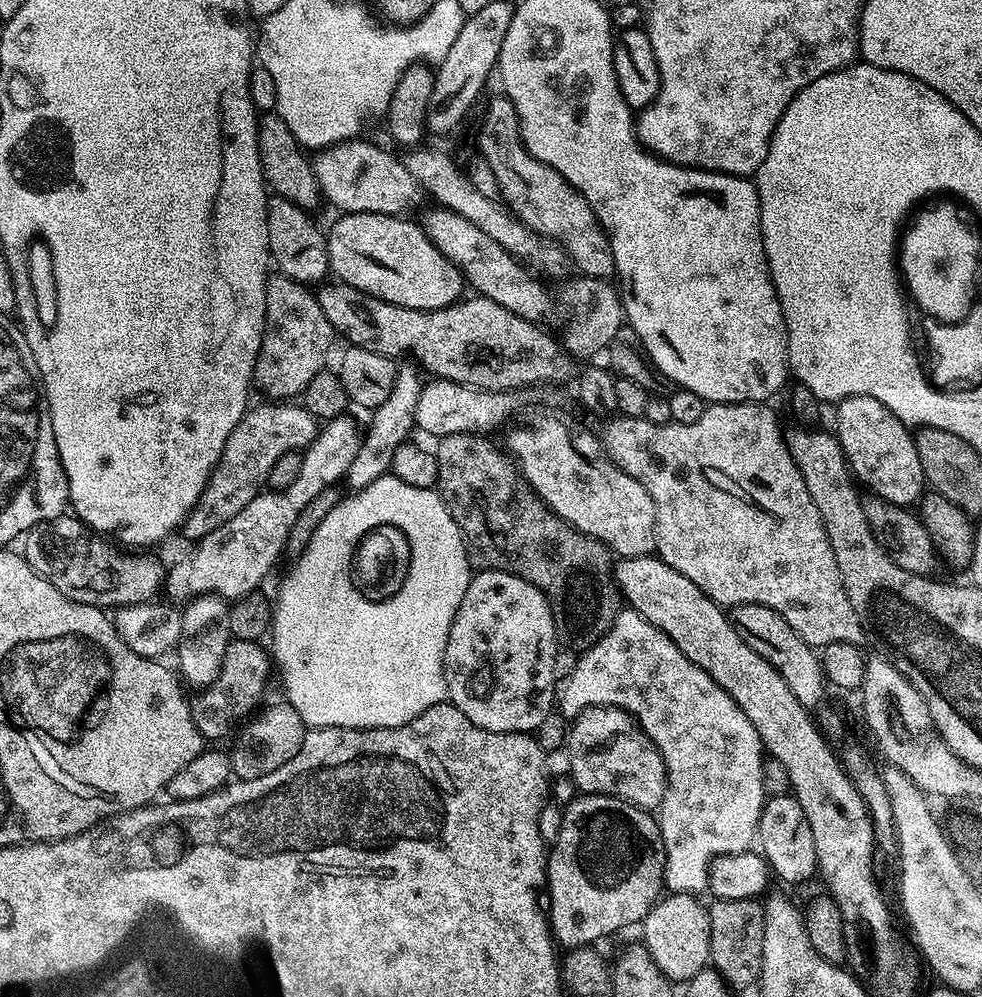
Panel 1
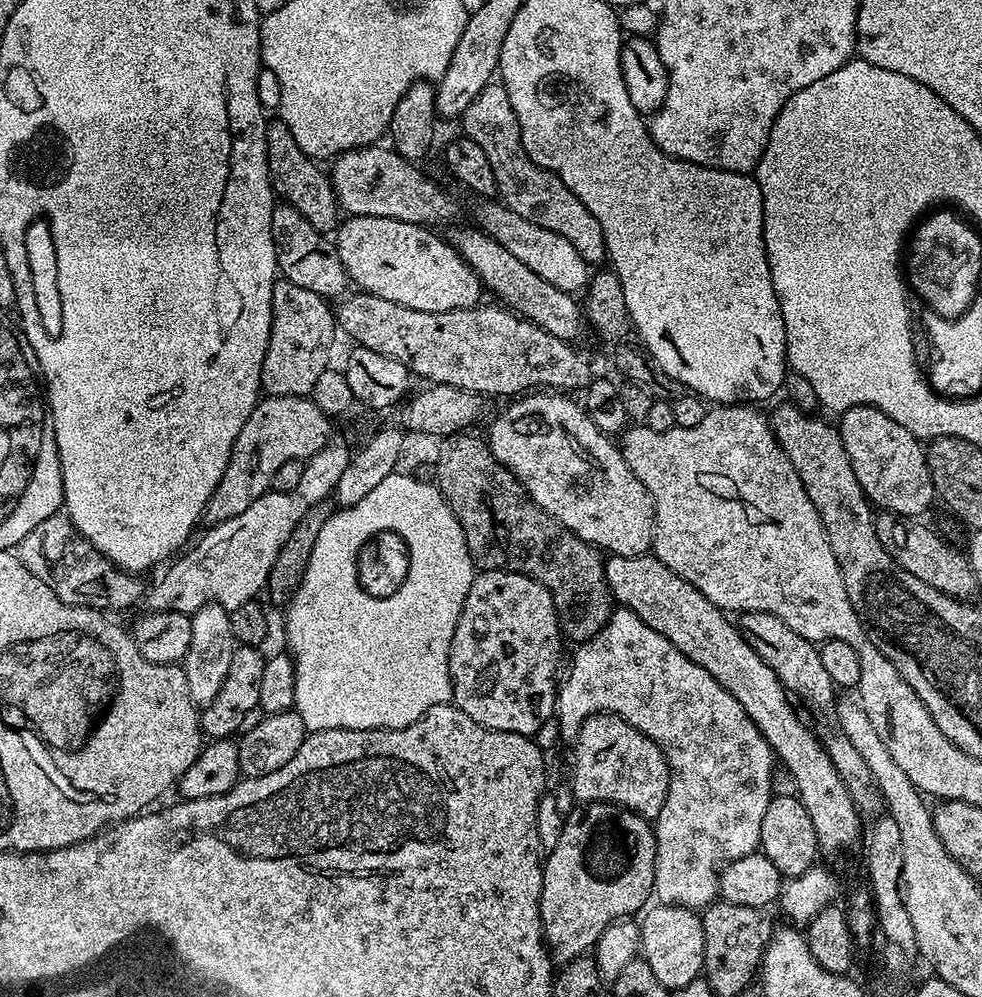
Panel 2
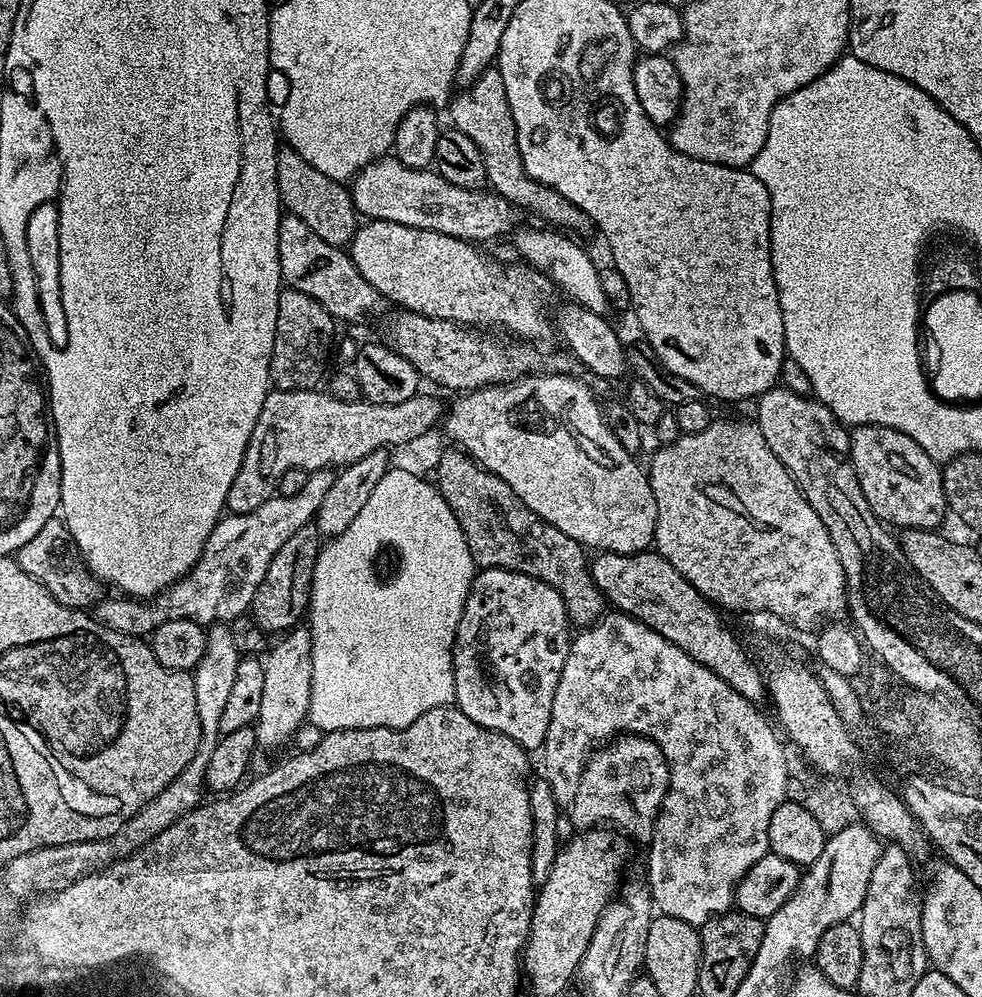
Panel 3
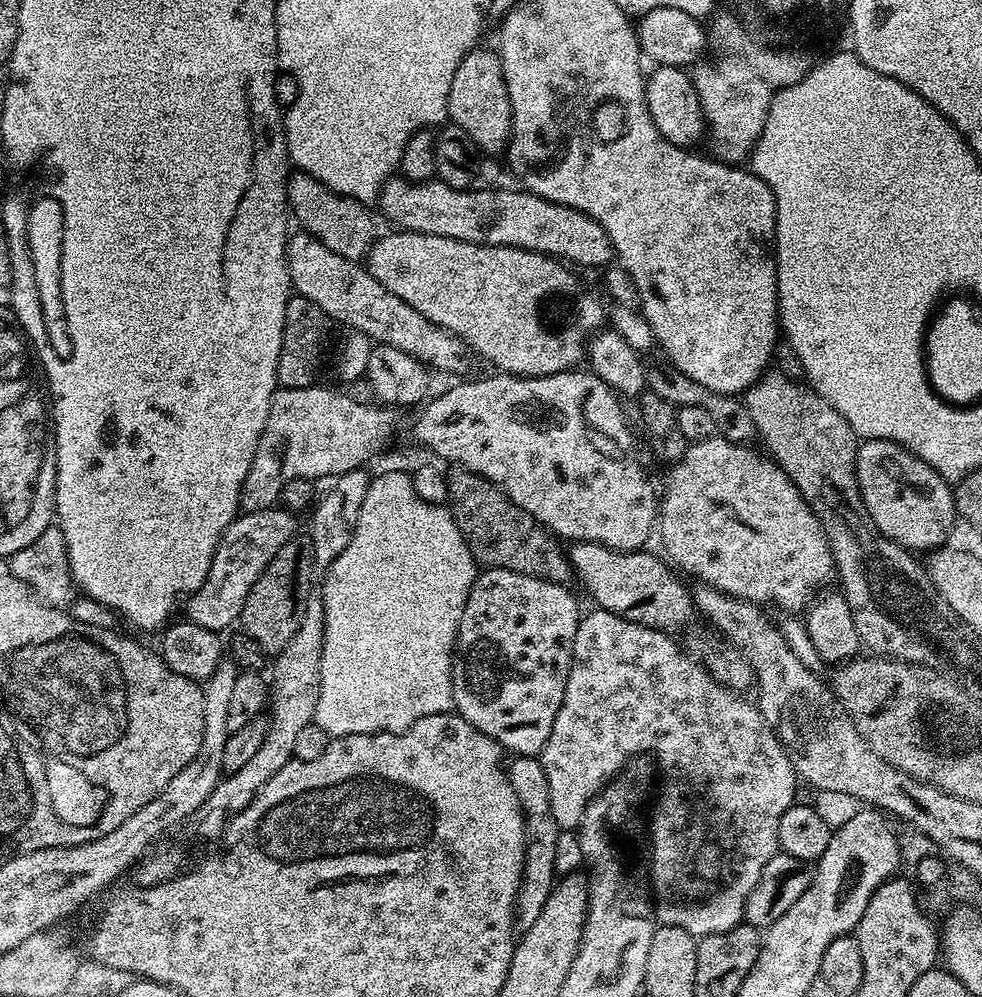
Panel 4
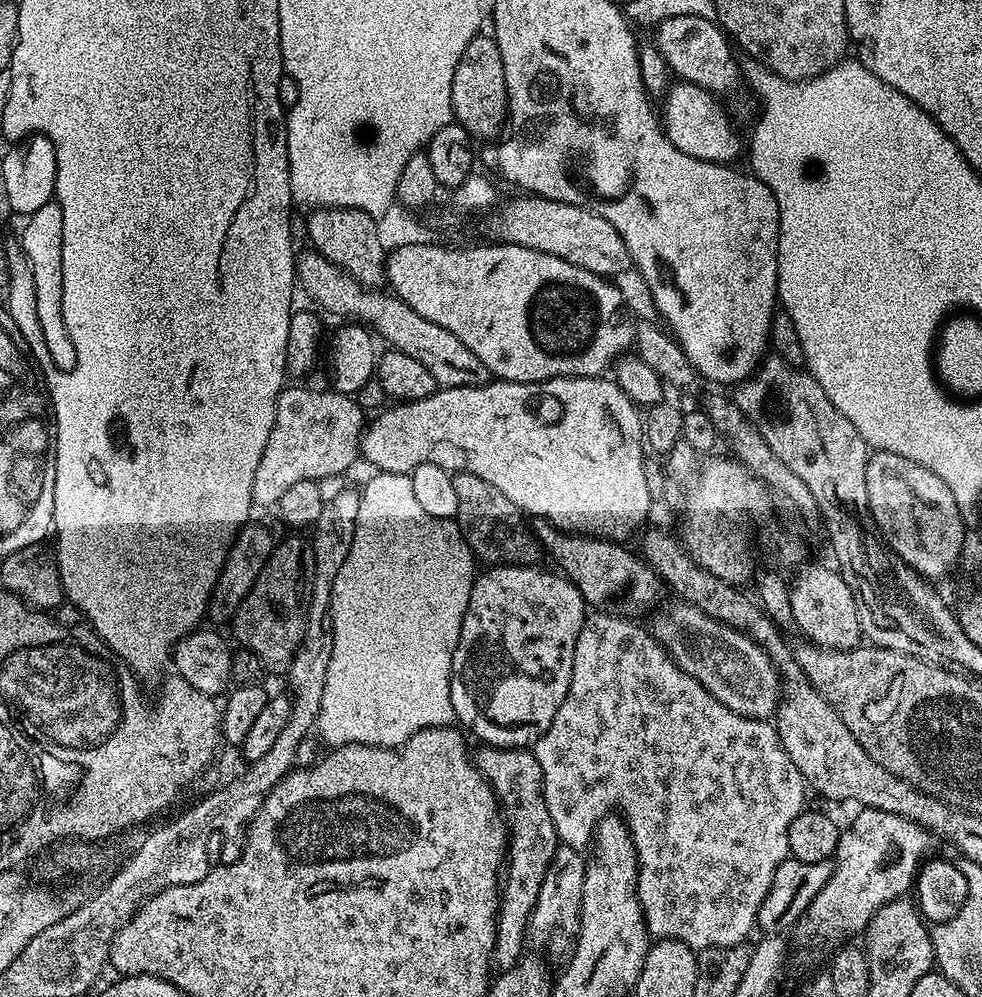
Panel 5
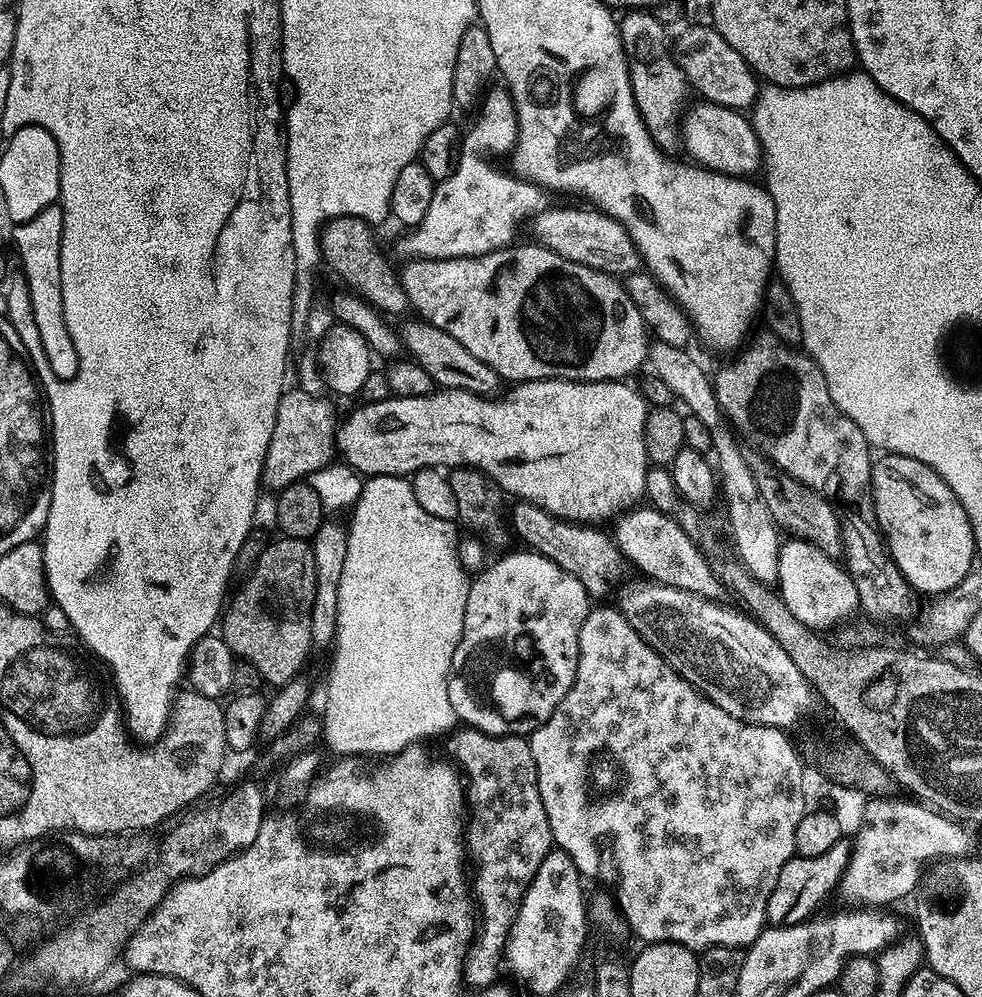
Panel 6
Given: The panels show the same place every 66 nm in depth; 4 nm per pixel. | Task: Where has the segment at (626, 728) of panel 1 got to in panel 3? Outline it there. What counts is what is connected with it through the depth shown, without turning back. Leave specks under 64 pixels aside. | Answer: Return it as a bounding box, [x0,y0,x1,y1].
[570,734,668,842]

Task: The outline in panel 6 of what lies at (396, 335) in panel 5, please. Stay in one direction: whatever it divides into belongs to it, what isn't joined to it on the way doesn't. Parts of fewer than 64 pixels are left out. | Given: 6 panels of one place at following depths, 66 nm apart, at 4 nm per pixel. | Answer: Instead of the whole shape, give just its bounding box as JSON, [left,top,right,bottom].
[398,318,501,397]

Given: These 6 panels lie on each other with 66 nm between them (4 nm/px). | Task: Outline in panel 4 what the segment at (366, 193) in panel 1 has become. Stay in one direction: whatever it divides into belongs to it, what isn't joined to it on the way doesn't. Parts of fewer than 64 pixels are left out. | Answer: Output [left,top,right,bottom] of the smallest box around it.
[380,178,614,268]

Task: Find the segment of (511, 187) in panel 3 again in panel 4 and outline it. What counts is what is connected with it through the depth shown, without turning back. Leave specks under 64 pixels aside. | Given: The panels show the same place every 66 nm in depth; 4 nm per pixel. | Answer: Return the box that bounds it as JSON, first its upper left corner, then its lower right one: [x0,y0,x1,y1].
[447,48,512,155]

